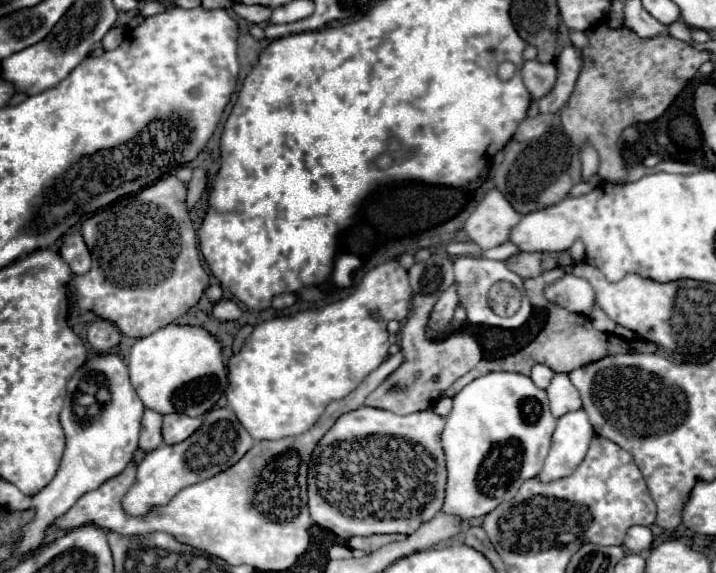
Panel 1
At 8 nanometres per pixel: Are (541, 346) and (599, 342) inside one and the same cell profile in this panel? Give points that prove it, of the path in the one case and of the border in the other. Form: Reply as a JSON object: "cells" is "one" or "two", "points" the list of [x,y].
{"cells":"one","points":[[570,346]]}

